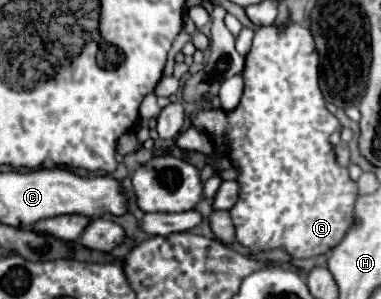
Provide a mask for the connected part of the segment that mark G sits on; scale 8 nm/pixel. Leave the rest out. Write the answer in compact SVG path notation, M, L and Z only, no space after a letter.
M290 22L284 30L278 24L258 28L244 66L244 92L238 106L230 112L222 108L198 110L192 116L192 126L202 130L214 144L214 150L224 150L238 170L238 202L230 210L236 228L236 242L250 252L264 252L282 248L290 258L312 258L326 254L354 224L354 202L358 186L350 178L348 168L336 162L330 144L332 132L340 126L338 118L326 108L320 90L320 58L314 46L314 36L308 26Z

